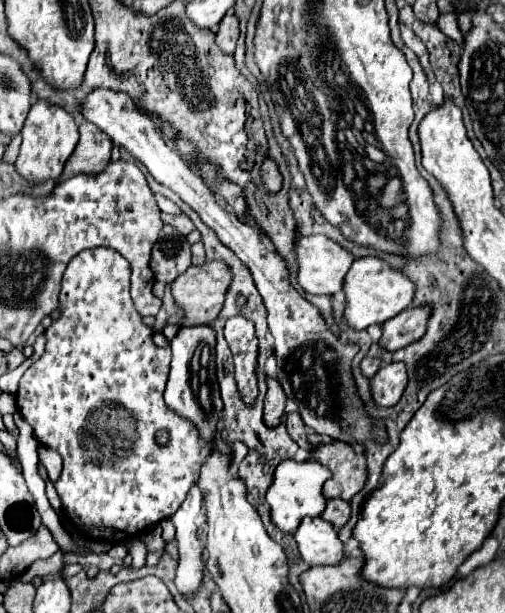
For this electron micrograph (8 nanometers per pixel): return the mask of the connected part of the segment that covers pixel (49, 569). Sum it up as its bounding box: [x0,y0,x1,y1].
[19,548,65,582]

